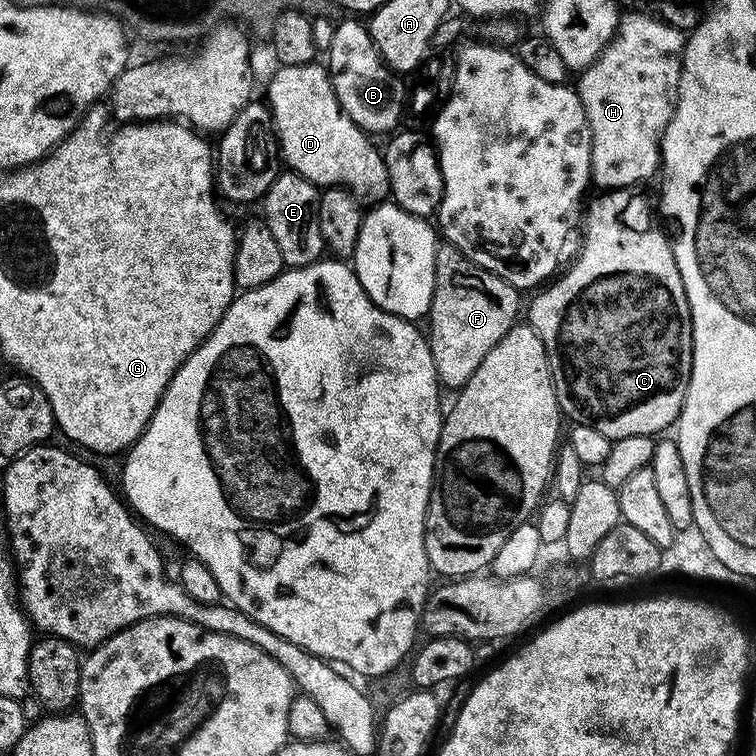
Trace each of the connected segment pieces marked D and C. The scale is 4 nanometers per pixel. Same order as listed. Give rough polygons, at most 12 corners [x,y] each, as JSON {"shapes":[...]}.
{"shapes":[[[323,63],[277,67],[283,163],[361,201],[389,195],[385,153],[340,108]],[[644,190],[587,209],[535,293],[561,413],[611,441],[680,417],[692,315]]]}

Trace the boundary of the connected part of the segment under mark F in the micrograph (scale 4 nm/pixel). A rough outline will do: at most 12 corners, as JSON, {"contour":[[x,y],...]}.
{"contour":[[437,247],[426,343],[459,390],[518,323],[521,293]]}

